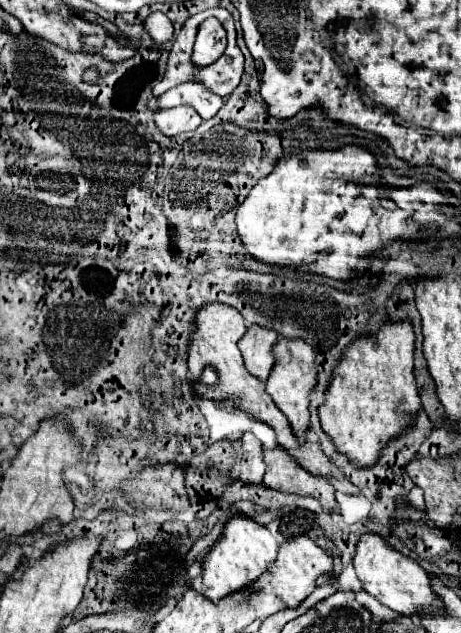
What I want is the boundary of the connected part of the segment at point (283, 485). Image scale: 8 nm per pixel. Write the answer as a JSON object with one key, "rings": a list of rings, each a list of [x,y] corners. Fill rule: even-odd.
{"rings":[[[276,445],[274,449],[264,449],[264,463],[266,463],[264,475],[266,487],[286,493],[312,495],[330,511],[336,507],[334,487],[330,485],[328,477],[312,475],[302,465],[298,465],[298,461],[280,445]]]}

